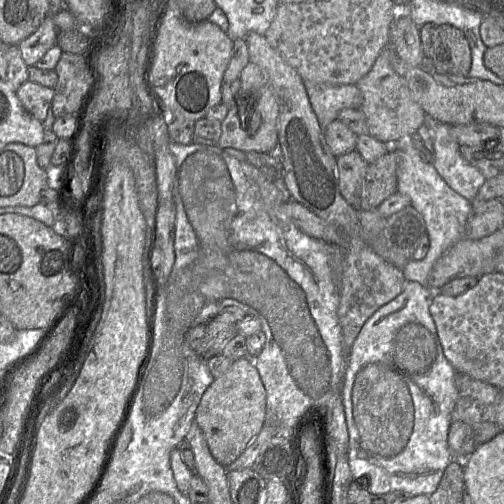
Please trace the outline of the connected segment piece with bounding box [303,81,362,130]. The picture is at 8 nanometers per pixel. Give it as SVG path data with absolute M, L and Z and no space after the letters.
M303 81L310 104L324 130L345 108L359 109L361 92L355 84L326 85Z

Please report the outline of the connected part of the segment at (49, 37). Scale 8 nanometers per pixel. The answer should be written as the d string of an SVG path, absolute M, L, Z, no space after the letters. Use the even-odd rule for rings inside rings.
M46 16L39 28L28 38L19 43L25 64L35 66L45 53L56 45L58 30L51 16Z

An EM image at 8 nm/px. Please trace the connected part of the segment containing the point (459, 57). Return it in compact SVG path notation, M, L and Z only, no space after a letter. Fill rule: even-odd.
M435 25L432 32L431 59L435 72L468 77L471 49L464 33L450 25Z

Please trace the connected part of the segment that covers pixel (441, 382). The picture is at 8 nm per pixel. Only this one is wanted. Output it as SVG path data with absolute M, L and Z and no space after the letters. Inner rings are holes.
M405 281L401 293L364 323L350 351L341 386L353 480L372 494L431 495L451 460L448 431L458 396L456 371L446 359L429 307L433 290Z

